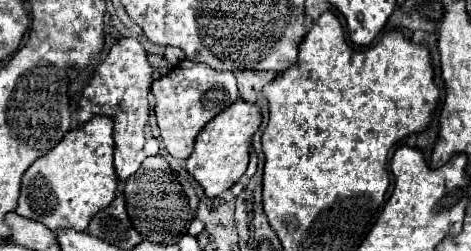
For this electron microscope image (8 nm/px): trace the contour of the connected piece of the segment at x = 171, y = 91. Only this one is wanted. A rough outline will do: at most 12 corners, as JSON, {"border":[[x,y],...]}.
{"border":[[183,60],[153,82],[165,148],[189,158],[239,98],[233,72]]}

